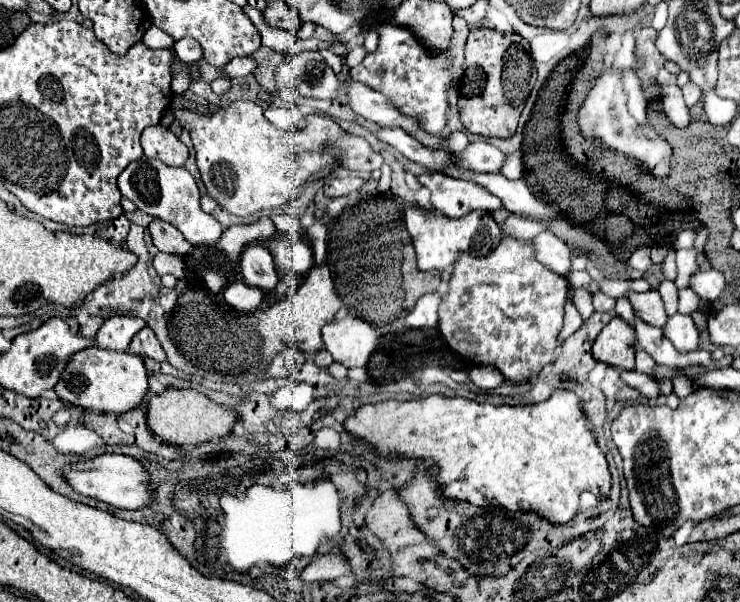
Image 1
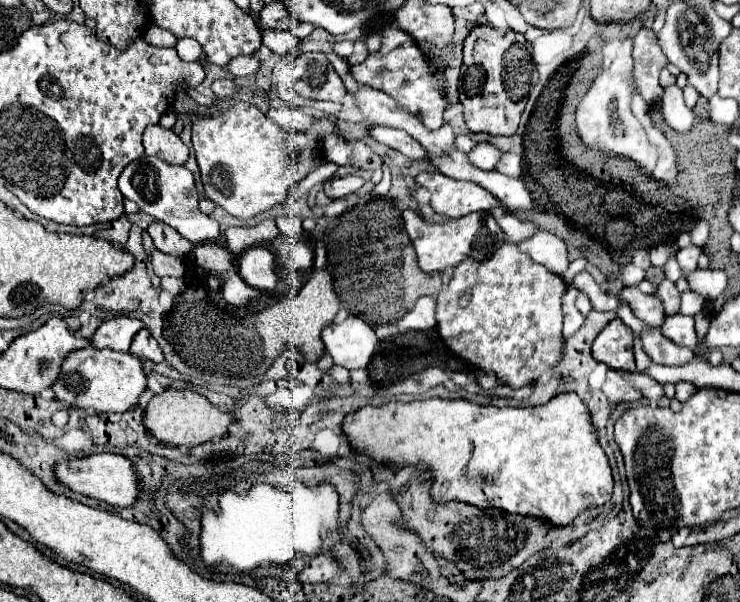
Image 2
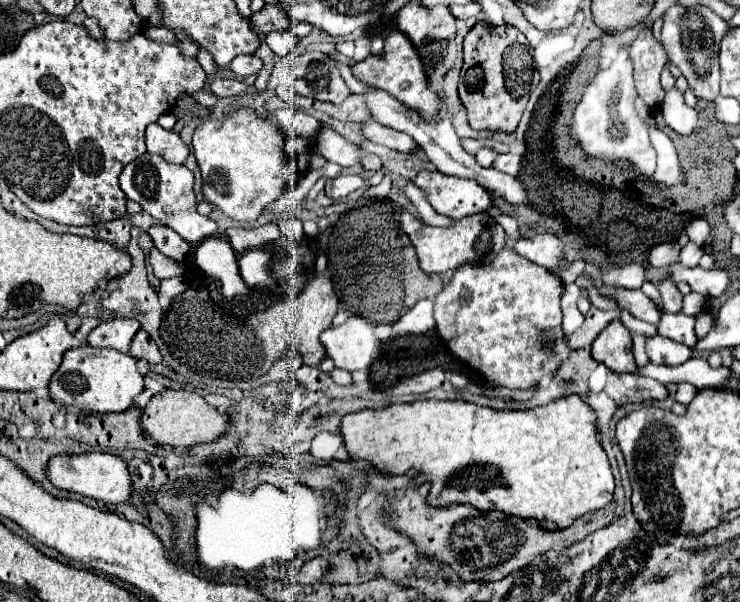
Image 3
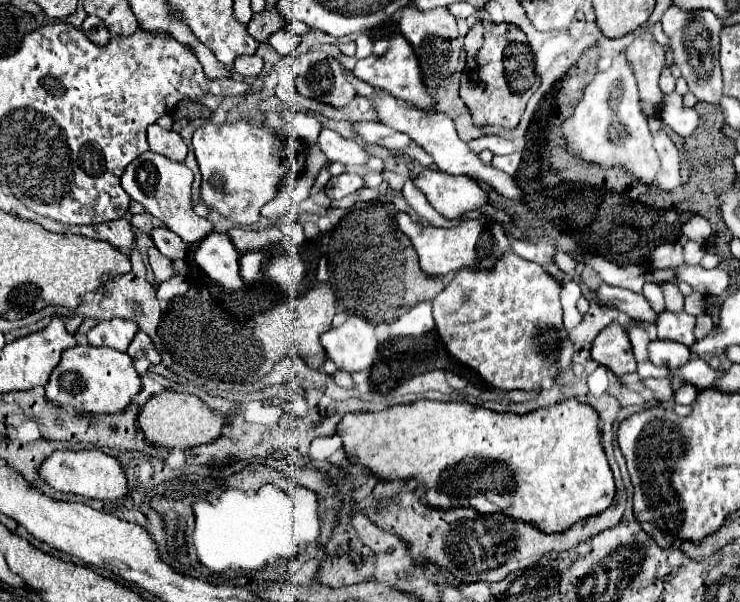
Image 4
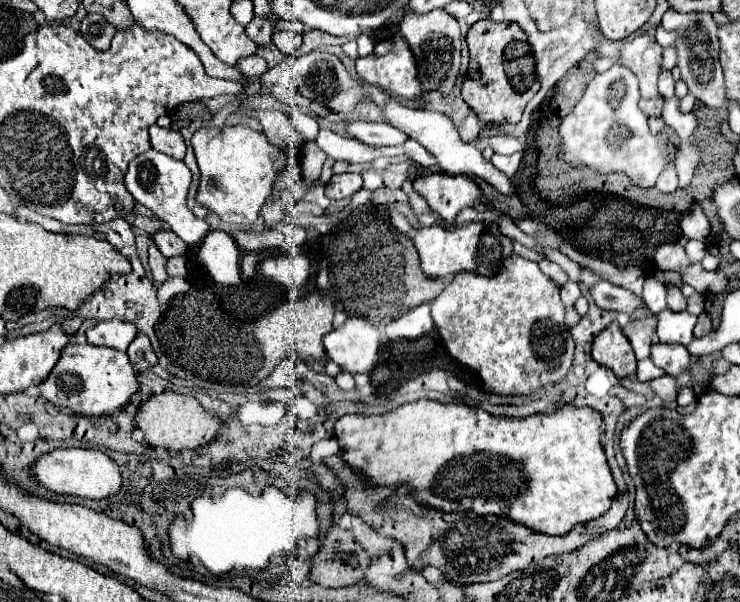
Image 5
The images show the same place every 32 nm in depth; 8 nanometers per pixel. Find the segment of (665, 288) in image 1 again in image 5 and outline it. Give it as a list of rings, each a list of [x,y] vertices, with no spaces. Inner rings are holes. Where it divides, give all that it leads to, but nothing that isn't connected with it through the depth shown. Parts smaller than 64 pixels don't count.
[[[672,286],[670,292],[668,292],[668,308],[674,310],[674,312],[686,310],[686,298],[684,298],[684,294],[680,292],[680,288],[676,288],[676,286]]]

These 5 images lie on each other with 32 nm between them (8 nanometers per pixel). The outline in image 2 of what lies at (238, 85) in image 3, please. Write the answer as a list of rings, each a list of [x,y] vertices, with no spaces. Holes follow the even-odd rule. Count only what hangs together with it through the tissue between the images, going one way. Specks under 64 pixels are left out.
[[[220,80],[220,82],[214,82],[212,84],[212,92],[218,96],[218,98],[224,98],[224,96],[230,96],[234,92],[238,92],[238,84],[234,80]]]

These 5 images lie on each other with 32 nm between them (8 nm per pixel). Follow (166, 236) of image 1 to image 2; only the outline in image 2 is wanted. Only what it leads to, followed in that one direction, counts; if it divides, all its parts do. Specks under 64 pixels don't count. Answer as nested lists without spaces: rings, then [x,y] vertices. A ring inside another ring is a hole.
[[[152,222],[148,228],[148,234],[154,240],[154,246],[164,252],[170,254],[174,258],[184,258],[190,250],[192,244],[188,240],[184,240],[182,236],[178,236],[174,232],[174,228],[168,228],[168,224],[160,224],[160,222]]]

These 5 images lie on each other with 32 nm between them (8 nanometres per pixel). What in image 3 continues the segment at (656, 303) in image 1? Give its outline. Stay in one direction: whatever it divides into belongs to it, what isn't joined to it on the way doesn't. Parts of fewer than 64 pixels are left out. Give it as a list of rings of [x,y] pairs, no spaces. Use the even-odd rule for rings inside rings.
[[[602,286],[600,294],[606,298],[612,298],[620,310],[628,310],[634,318],[640,318],[650,324],[658,324],[660,310],[656,304],[644,296],[640,290],[626,290],[626,288],[614,288],[614,286]]]

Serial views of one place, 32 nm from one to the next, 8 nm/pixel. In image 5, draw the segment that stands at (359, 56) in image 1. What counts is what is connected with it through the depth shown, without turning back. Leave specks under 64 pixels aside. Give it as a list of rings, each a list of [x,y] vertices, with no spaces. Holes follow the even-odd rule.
[[[360,34],[358,36],[358,54],[368,56],[372,52],[374,52],[374,40],[368,34]]]

